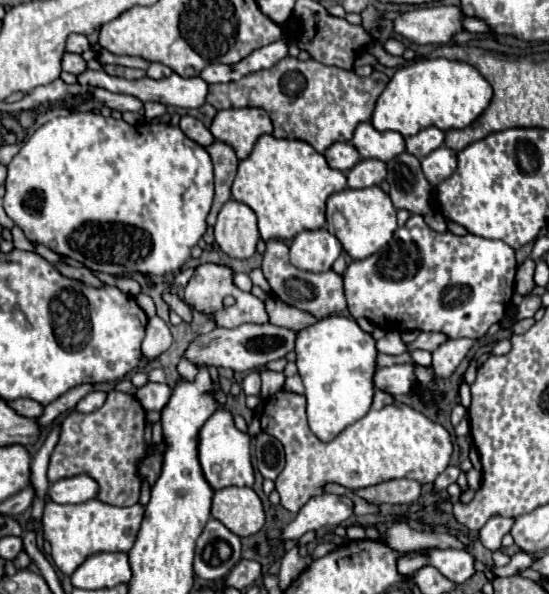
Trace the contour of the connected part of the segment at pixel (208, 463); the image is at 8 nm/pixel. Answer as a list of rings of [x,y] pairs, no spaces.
[[[218,409],[200,431],[200,465],[206,481],[214,491],[236,485],[236,487],[252,487],[254,485],[254,469],[250,461],[250,437],[236,429],[232,415],[226,409]]]

